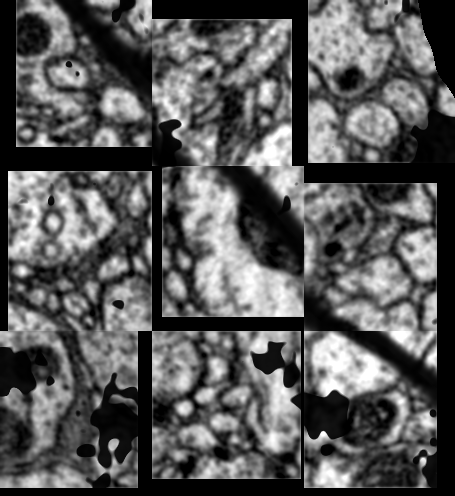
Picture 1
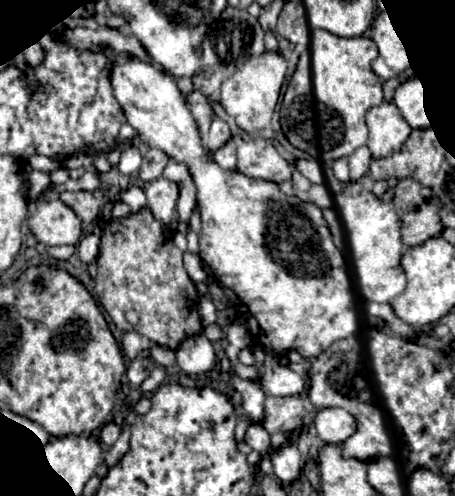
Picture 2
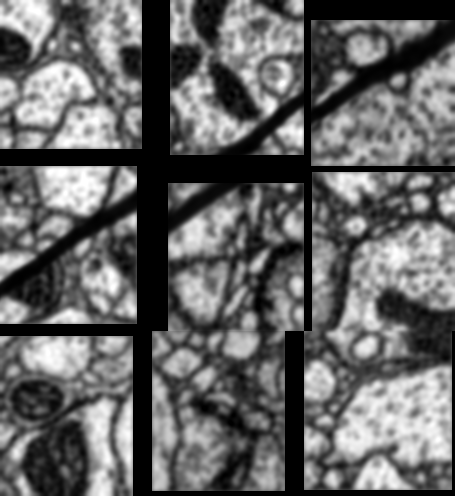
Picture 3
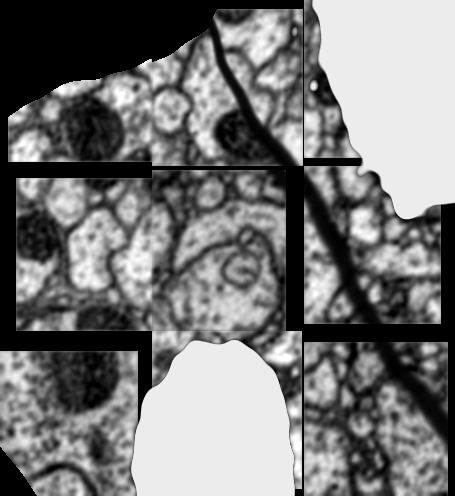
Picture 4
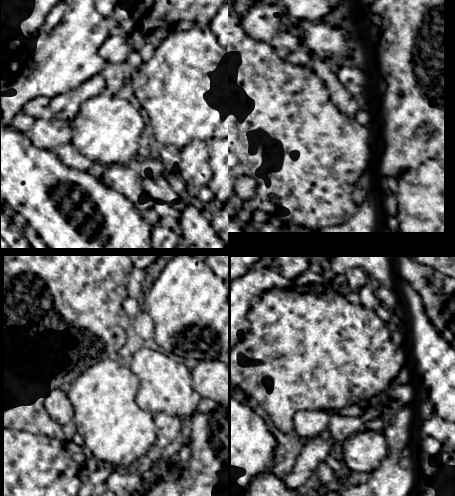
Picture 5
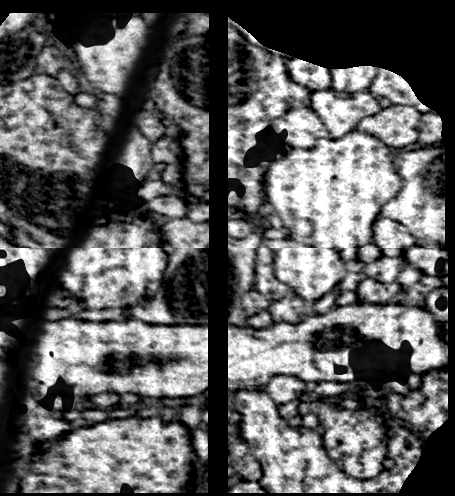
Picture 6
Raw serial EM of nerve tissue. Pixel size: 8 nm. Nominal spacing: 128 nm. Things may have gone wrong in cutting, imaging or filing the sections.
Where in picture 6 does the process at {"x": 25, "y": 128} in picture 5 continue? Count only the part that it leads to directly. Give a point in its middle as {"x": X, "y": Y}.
{"x": 264, "y": 318}

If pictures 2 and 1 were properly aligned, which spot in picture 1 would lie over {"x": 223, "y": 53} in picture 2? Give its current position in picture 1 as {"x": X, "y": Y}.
{"x": 358, "y": 412}

